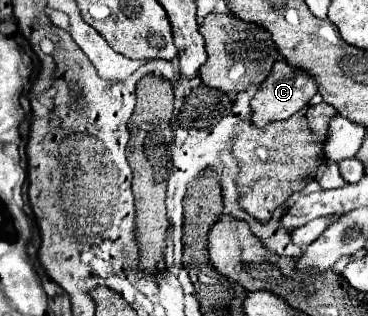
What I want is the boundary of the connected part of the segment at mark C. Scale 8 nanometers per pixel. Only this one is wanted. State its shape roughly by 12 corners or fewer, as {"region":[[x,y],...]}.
{"region":[[281,59],[251,99],[251,121],[289,119],[317,83]]}

